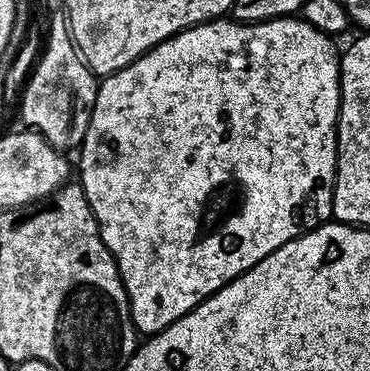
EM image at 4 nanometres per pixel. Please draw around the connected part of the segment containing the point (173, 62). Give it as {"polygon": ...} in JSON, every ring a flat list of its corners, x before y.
{"polygon":[[230,16,211,18,209,22,189,26,188,29,181,30,179,34,165,38,163,42,156,44,136,60,132,60,132,64,120,68,114,74,105,75,98,82,98,91,96,92,96,100,88,124,88,132,84,136,80,153,77,155,79,158,78,166,76,162,76,170,77,173,78,170,82,173,80,184,84,188,88,204,96,216,104,244,114,254,114,262,118,266,126,295,130,301,130,315,134,321,134,329,138,331,139,335,159,334,165,326,180,320,180,316,184,316,189,310,196,309,204,299,215,294,220,288,227,286,236,276,240,276,248,268,260,264,260,260,264,260,264,256,276,252,276,248,288,244,293,238,299,238,302,234,307,234,310,230,315,230,323,222,331,221,334,212,334,173,338,167,338,109,340,108,340,80,338,79,340,50,339,47,334,47,334,42,335,39,331,35,320,32,320,28,312,28,312,24,308,24,301,16,269,18,263,22,236,22]]}

